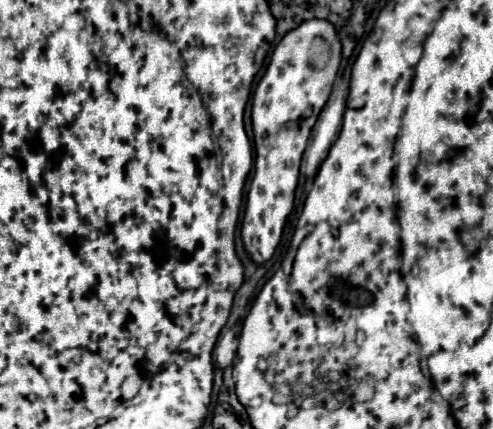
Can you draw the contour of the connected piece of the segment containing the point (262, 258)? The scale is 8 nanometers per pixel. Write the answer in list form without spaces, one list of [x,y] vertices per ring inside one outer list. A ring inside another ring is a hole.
[[[306,20],[306,24],[300,24],[280,40],[266,74],[254,90],[252,128],[256,170],[246,198],[242,242],[256,264],[264,264],[272,258],[286,218],[294,209],[302,152],[308,144],[310,130],[330,96],[332,82],[340,66],[340,48],[340,40],[330,22]]]

